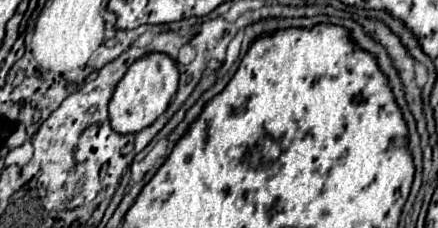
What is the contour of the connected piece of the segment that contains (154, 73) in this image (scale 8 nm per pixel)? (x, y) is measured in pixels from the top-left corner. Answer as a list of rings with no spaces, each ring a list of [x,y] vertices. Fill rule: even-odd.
[[[152,53],[138,59],[126,71],[124,79],[118,83],[110,99],[110,123],[116,133],[140,133],[144,127],[152,125],[170,105],[172,97],[178,91],[178,67],[176,63],[162,53]]]

